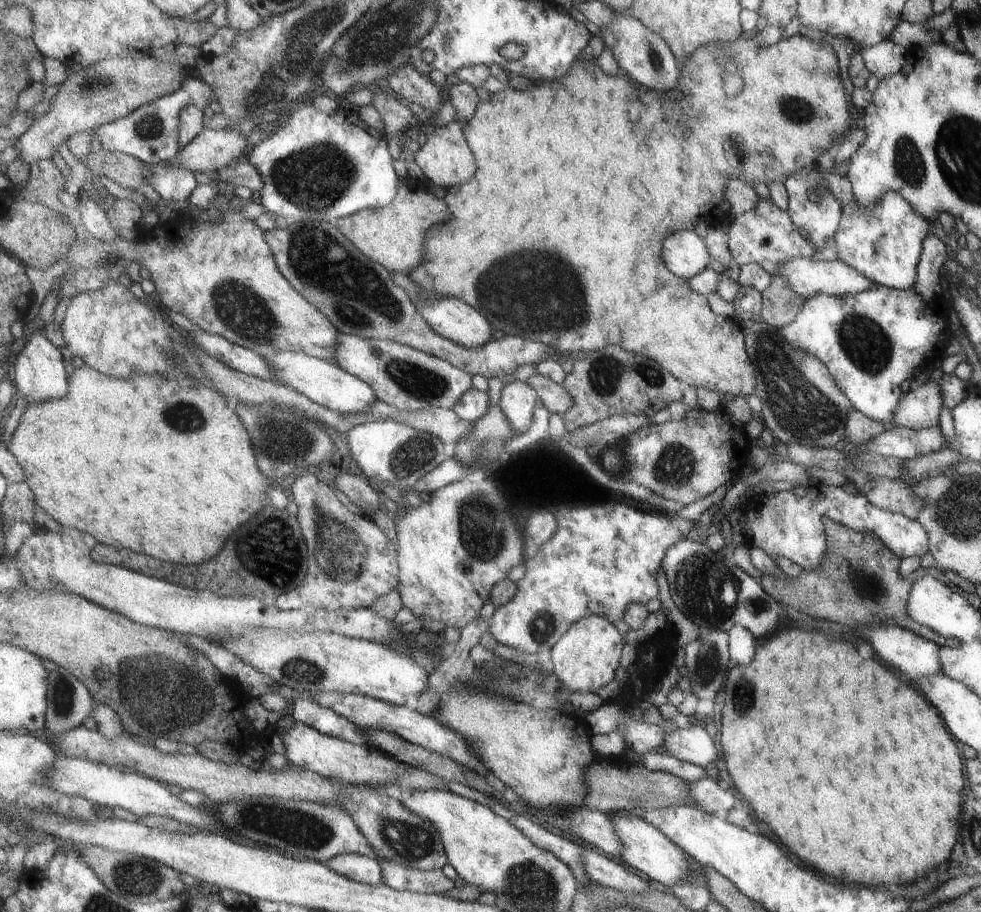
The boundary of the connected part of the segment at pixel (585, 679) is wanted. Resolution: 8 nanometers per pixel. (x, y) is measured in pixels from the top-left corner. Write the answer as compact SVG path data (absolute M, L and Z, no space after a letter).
M589 616L577 622L569 628L569 632L557 642L557 646L551 650L553 656L553 672L555 676L571 688L571 692L579 694L595 694L599 688L607 686L611 680L617 680L623 650L625 650L625 636L617 630L615 622L611 622L607 616Z

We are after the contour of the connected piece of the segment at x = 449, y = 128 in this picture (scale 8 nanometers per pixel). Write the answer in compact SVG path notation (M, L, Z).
M451 122L447 126L437 126L431 136L427 136L425 146L415 154L417 164L423 168L423 172L431 178L433 184L443 186L447 190L461 186L461 182L469 182L469 178L477 172L477 160L475 152L469 146L469 140L465 136L465 126L461 122Z

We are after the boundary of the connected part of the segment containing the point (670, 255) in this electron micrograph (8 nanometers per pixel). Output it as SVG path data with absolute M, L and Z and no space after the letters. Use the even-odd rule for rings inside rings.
M679 230L665 240L663 262L673 270L673 274L687 280L701 274L711 262L709 246L697 230Z

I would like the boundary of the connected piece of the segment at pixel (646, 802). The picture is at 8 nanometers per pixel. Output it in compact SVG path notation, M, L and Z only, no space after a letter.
M597 760L585 774L585 782L589 786L589 794L585 800L585 808L591 810L605 810L605 814L613 814L617 810L627 810L631 806L643 806L643 808L667 808L667 806L691 806L703 810L703 806L691 796L691 784L675 774L667 772L653 772L645 766L633 766L629 772L607 766L603 760Z

